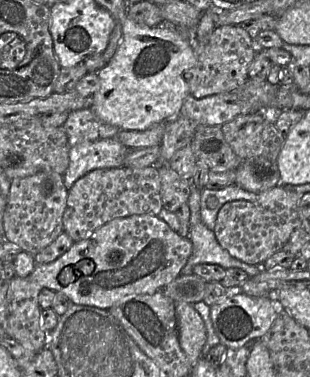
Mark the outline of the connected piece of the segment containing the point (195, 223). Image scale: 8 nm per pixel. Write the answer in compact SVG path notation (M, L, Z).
M192 185L187 201L190 207L190 223L188 239L192 242L192 254L182 269L182 274L192 274L197 264L216 264L224 269L239 268L241 261L232 257L218 242L214 232L201 220L201 190Z

